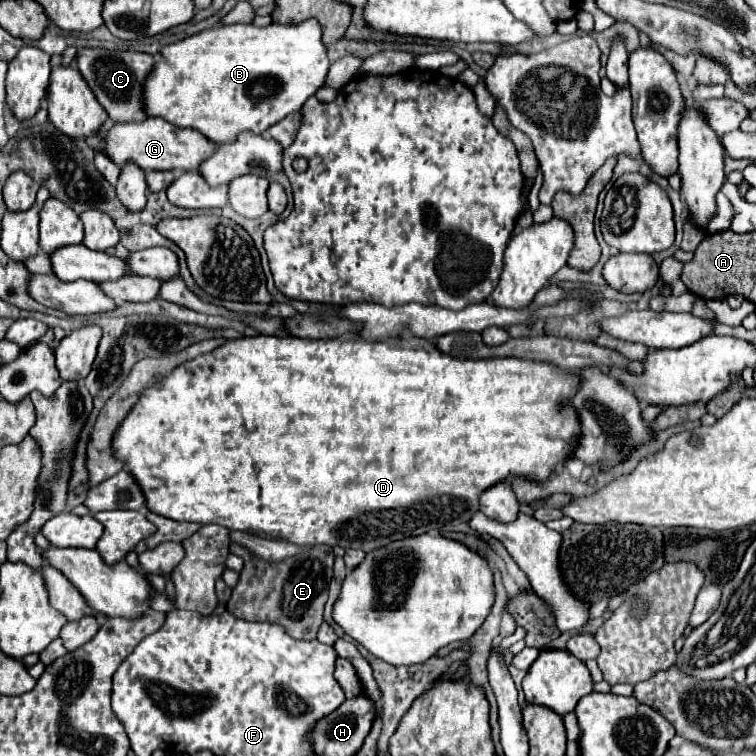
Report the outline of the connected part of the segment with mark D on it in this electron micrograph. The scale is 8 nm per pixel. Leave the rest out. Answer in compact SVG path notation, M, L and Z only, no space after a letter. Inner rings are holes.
M257 334L257 336L249 336L249 338L237 338L237 340L227 340L223 342L219 348L215 348L213 352L205 354L205 356L197 356L181 366L177 366L169 376L165 376L161 382L153 384L151 388L145 388L145 392L141 392L137 404L131 408L129 416L125 416L125 420L119 424L117 432L113 434L113 456L119 458L123 462L123 470L127 470L135 482L139 484L141 492L145 494L145 506L149 512L155 512L159 516L165 516L169 520L177 520L177 522L197 522L197 524L219 524L225 526L229 530L241 530L241 532L249 532L261 538L275 538L275 540L285 540L291 544L299 544L299 546L315 546L315 544L329 544L329 546L341 546L341 548L355 548L355 550L375 550L381 548L389 542L395 540L403 540L409 536L419 536L423 532L433 532L445 524L459 524L459 522L467 522L473 512L479 510L479 494L485 492L487 488L491 488L493 484L509 478L509 476L529 476L533 480L545 480L549 474L555 472L555 468L559 464L563 464L567 460L567 456L571 454L573 444L577 442L579 436L579 424L577 424L577 416L573 416L573 412L561 412L561 408L557 408L557 400L565 400L565 396L573 396L573 388L577 388L577 374L573 372L557 372L551 364L543 364L543 362L531 362L531 360L521 360L521 358L489 358L489 360L453 360L451 356L445 356L443 352L439 352L435 348L433 342L425 340L425 338L415 338L415 336L403 336L403 338L393 338L393 340L385 340L385 342L373 342L373 340L361 340L361 338L351 338L351 340L339 340L339 338L331 338L331 340L305 340L305 338L293 338L293 336L267 336L267 334Z

